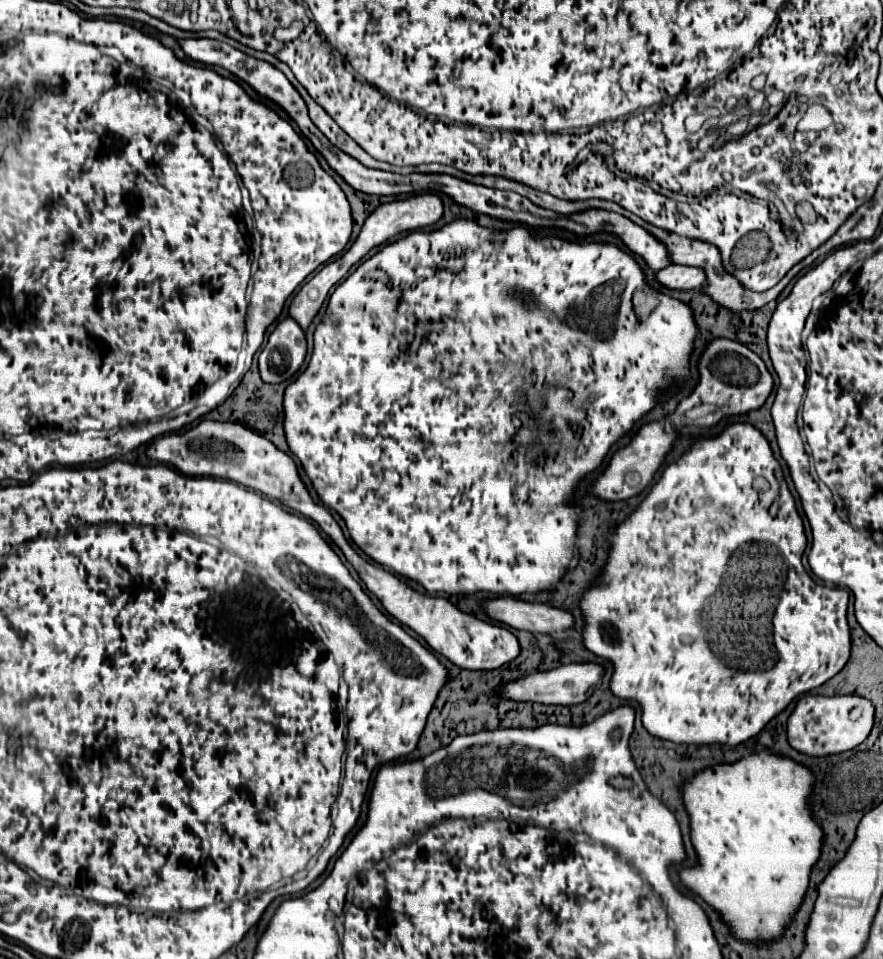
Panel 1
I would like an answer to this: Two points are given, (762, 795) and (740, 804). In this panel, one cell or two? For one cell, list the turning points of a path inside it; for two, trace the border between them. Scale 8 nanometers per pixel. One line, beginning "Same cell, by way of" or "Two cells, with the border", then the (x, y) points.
Same cell, by way of (751, 794)

